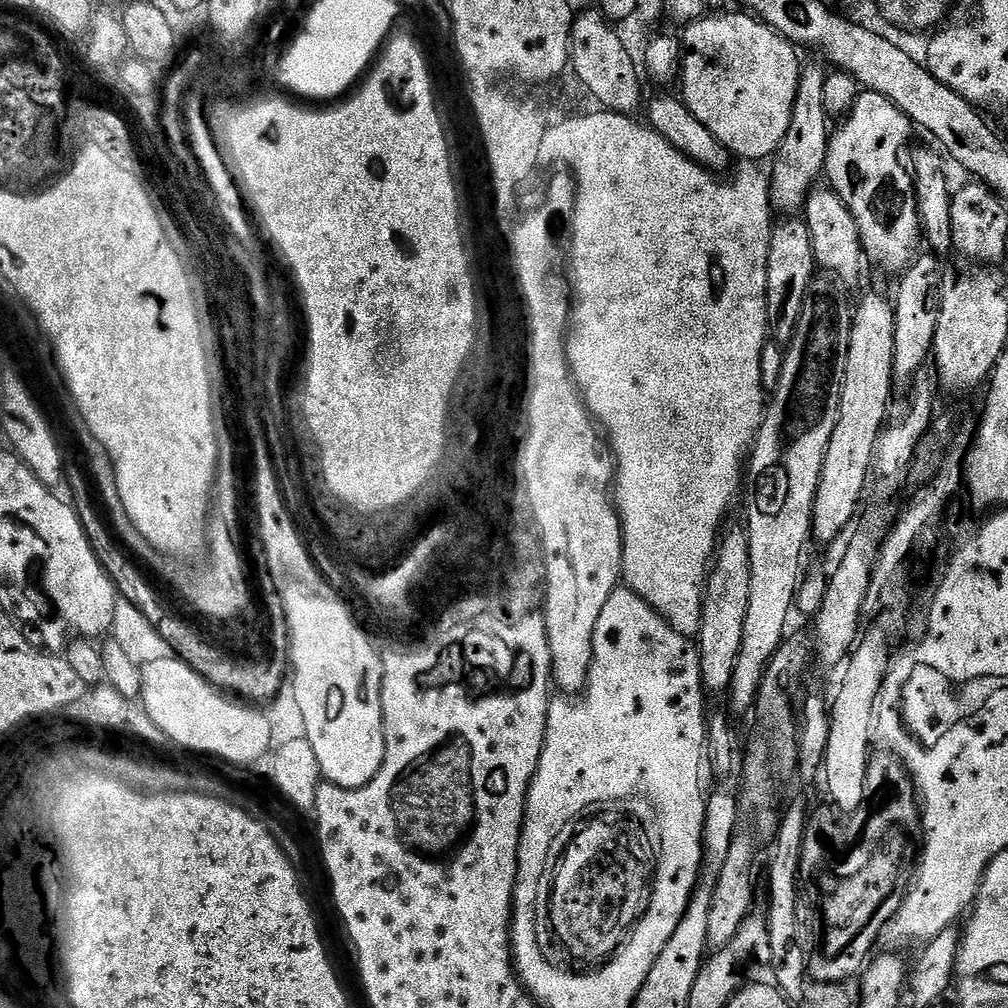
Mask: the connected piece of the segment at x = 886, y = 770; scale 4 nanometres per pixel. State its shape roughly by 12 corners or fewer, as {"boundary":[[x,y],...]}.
{"boundary":[[868,761],[845,828],[813,815],[799,883],[824,937],[807,975],[841,984],[873,955],[918,868],[907,768]]}

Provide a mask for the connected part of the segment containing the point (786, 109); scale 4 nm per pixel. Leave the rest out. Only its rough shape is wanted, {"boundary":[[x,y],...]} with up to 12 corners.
{"boundary":[[744,10],[683,29],[678,88],[733,157],[790,130],[802,61]]}

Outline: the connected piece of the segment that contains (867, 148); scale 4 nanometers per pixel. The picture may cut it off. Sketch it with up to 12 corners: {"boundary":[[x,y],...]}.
{"boundary":[[857,96],[831,133],[827,183],[860,247],[903,273],[922,244],[913,177],[914,125]]}

